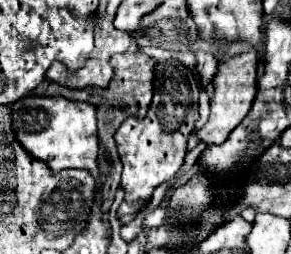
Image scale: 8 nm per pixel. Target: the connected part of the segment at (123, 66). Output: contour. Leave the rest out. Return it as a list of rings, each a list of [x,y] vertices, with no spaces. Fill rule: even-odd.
[[[129,50],[125,54],[117,54],[111,60],[113,64],[113,80],[109,82],[107,88],[83,88],[83,90],[73,90],[73,88],[65,88],[57,82],[49,82],[47,88],[43,90],[43,96],[57,96],[61,94],[63,98],[69,100],[83,100],[89,102],[93,98],[97,98],[97,106],[99,106],[99,166],[105,168],[105,164],[109,164],[109,172],[105,172],[105,184],[101,186],[101,200],[105,200],[105,218],[109,216],[109,206],[111,200],[115,196],[115,190],[119,186],[119,178],[121,178],[121,160],[117,156],[117,148],[115,148],[115,140],[113,134],[117,132],[117,128],[121,126],[121,122],[125,120],[125,116],[131,114],[139,114],[143,116],[151,104],[153,98],[153,66],[155,60],[151,60],[147,54],[139,52],[139,50]],[[105,154],[109,154],[111,158],[105,160]]]

